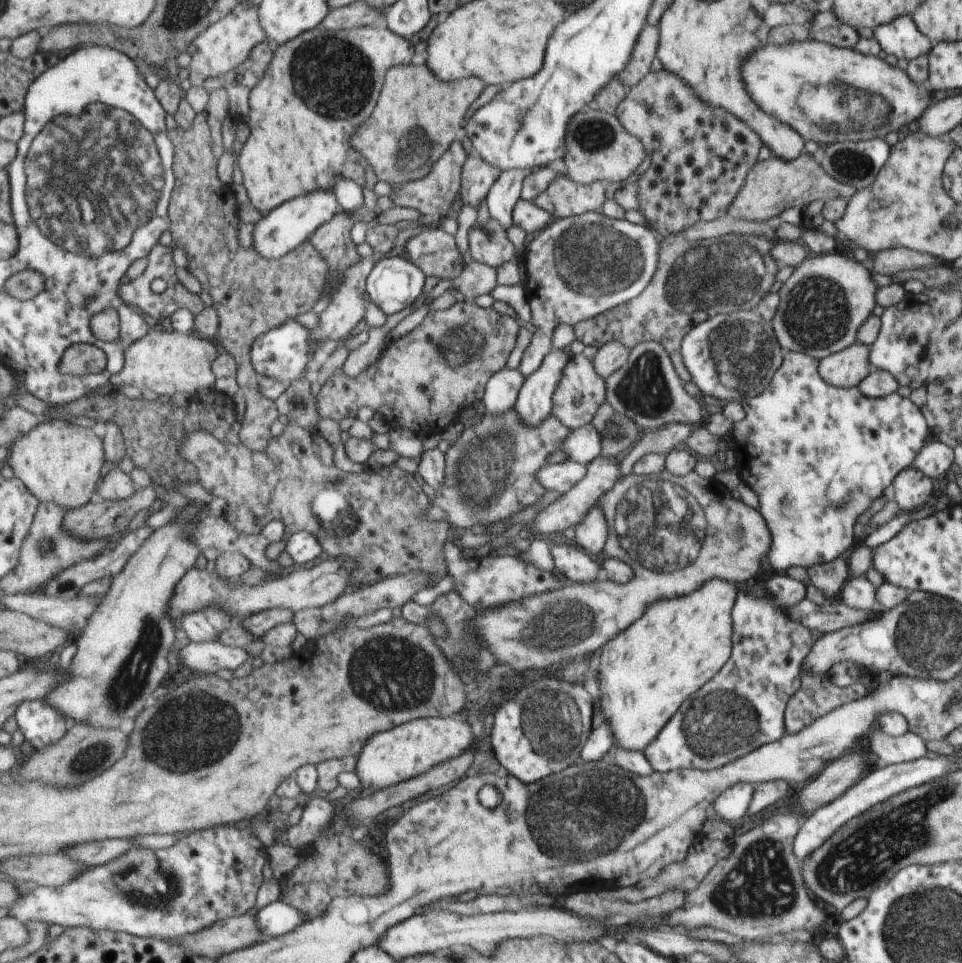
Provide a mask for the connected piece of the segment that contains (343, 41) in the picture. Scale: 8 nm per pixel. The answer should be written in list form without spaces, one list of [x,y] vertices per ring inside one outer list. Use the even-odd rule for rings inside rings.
[[[324,25],[302,34],[295,41],[280,45],[267,76],[264,76],[251,93],[251,137],[240,154],[240,168],[250,202],[264,216],[300,197],[318,190],[336,190],[336,180],[348,178],[358,186],[368,182],[368,160],[354,150],[351,138],[356,128],[374,110],[374,90],[382,90],[384,76],[392,66],[408,65],[415,54],[409,40],[396,36],[388,28],[360,27],[352,30],[326,30]]]

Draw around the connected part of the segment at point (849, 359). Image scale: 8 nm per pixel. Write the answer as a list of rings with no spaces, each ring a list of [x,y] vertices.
[[[863,343],[829,355],[819,362],[819,374],[827,384],[836,388],[859,387],[873,370],[870,348]]]

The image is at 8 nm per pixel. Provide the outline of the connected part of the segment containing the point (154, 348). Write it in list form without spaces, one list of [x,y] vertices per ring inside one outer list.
[[[156,327],[152,330],[151,334],[148,334],[147,338],[142,338],[139,342],[136,342],[135,346],[131,349],[127,349],[127,366],[116,374],[110,384],[117,388],[123,388],[125,386],[133,386],[140,390],[145,388],[156,393],[158,396],[168,395],[169,397],[176,396],[180,392],[186,392],[190,394],[192,398],[198,395],[205,395],[216,388],[216,382],[218,382],[218,376],[215,372],[216,358],[220,357],[218,352],[218,346],[216,346],[215,340],[204,339],[195,332],[179,332],[174,330],[164,330],[161,327]]]

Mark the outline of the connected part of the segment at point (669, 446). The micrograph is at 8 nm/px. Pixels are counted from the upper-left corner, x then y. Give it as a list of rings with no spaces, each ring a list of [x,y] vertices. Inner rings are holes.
[[[670,424],[656,431],[644,434],[640,442],[636,443],[632,450],[618,464],[620,476],[628,476],[632,473],[634,464],[646,454],[662,454],[666,456],[674,449],[685,447],[685,442],[695,428],[686,424]]]

